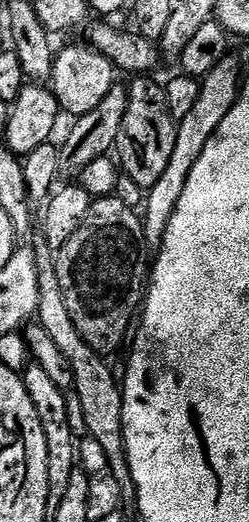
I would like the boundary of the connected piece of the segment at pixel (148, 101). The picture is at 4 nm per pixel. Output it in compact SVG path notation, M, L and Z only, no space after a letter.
M138 75L129 82L128 111L124 115L124 123L120 127L116 157L120 162L120 169L142 188L148 191L164 175L168 167L168 159L172 159L172 151L176 151L176 135L178 122L170 114L165 88L153 81L153 76Z

